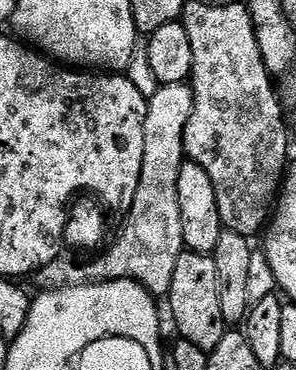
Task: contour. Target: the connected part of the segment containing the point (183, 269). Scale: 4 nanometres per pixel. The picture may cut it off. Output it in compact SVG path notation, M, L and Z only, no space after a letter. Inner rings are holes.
M182 251L179 262L175 264L175 277L171 277L171 289L167 296L177 335L199 345L199 349L211 352L219 341L223 341L227 324L223 309L219 305L219 277L212 255Z

